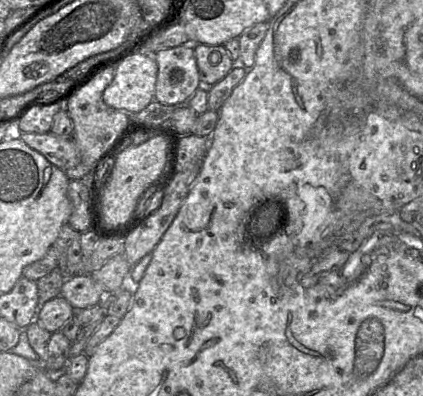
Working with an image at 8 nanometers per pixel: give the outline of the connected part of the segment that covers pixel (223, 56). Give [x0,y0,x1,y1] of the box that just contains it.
[194,45,235,87]

